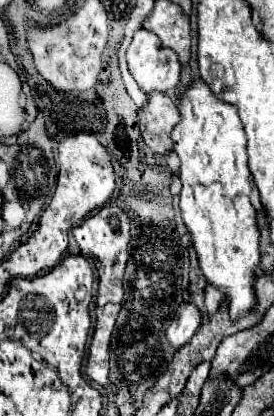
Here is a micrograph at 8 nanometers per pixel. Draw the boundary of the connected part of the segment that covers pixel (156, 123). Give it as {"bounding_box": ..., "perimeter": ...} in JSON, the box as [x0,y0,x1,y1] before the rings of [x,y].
{"bounding_box":[138,93,178,155],"perimeter":[[[148,93],[148,103],[138,111],[138,127],[144,143],[162,155],[172,151],[170,131],[178,121],[178,107],[166,93]]]}

